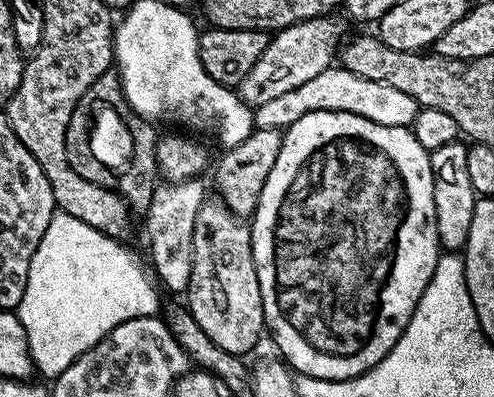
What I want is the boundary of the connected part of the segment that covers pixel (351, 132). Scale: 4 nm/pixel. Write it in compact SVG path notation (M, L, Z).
M311 112L290 125L283 138L282 150L278 150L278 162L274 162L274 170L270 170L266 186L262 186L262 198L250 220L252 257L258 274L258 286L262 290L266 328L276 339L281 352L279 355L289 369L319 380L351 380L372 369L392 349L394 342L398 342L442 255L434 210L432 157L408 128L382 126L349 112Z

